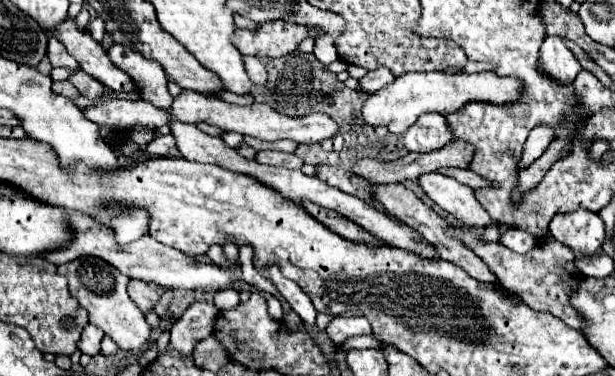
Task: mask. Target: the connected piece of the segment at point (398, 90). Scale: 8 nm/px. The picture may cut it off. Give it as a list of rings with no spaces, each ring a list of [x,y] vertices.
[[[406,73],[398,77],[394,83],[384,87],[382,91],[370,95],[362,107],[362,117],[368,125],[388,127],[390,133],[402,135],[422,113],[440,113],[450,115],[460,105],[468,105],[470,101],[490,101],[492,105],[510,105],[522,97],[522,83],[516,77],[498,77],[496,73]]]

